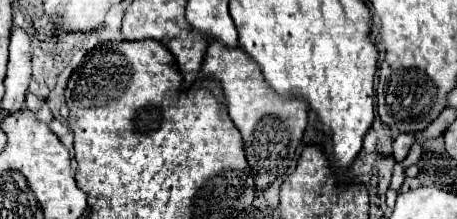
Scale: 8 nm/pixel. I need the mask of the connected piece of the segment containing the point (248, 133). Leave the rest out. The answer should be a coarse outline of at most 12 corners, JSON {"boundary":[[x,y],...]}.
{"boundary":[[213,41],[219,81],[255,191],[287,175],[307,105],[275,97],[239,47]]}

